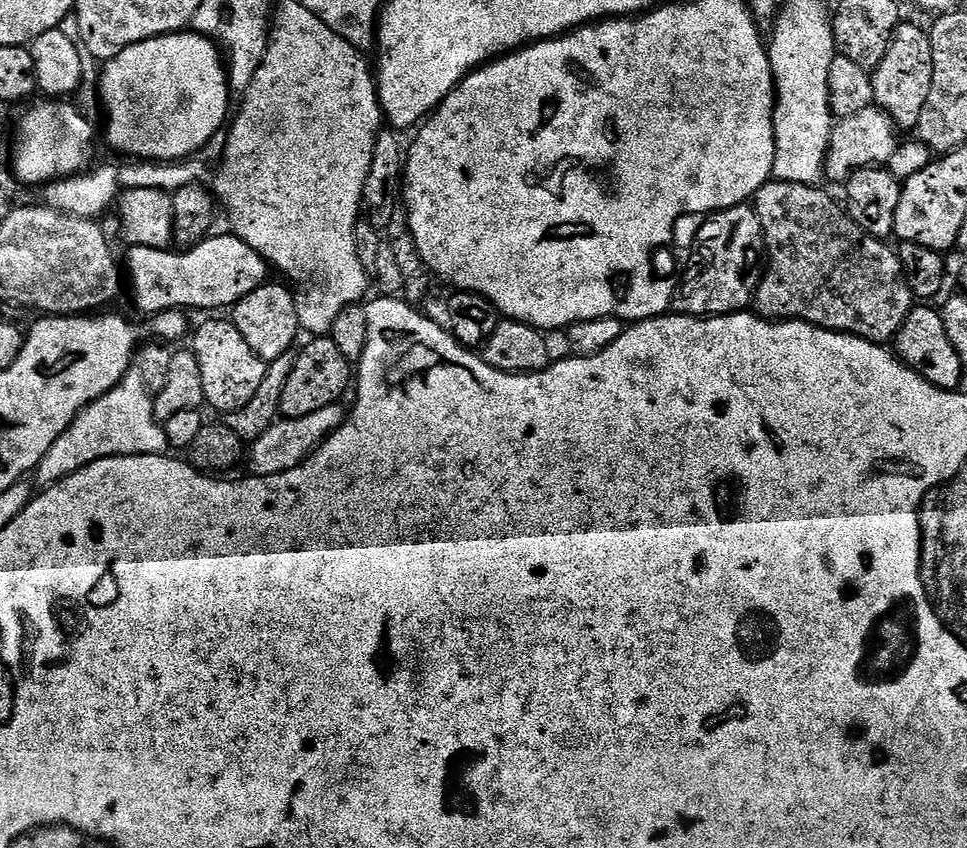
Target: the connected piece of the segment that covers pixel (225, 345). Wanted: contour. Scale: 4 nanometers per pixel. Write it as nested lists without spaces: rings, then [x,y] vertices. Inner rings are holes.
[[[231,319],[208,320],[191,337],[191,351],[196,353],[198,366],[202,370],[202,390],[205,405],[216,412],[227,414],[246,406],[254,394],[258,394],[258,386],[262,386],[262,378],[266,378],[268,364],[246,343],[240,331]]]

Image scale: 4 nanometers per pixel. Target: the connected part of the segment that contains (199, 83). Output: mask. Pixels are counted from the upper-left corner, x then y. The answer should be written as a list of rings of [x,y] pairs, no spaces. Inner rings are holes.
[[[185,30],[169,36],[150,38],[134,46],[126,46],[122,54],[103,65],[100,96],[108,111],[108,144],[116,152],[136,162],[171,162],[184,160],[204,148],[225,127],[230,97],[229,71],[216,41],[199,32]]]

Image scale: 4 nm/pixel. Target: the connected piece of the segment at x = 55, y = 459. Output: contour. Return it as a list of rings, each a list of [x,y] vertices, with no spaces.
[[[129,371],[128,375],[120,381],[114,390],[110,390],[102,398],[95,400],[93,404],[83,408],[77,414],[75,422],[71,424],[64,433],[46,450],[42,462],[34,471],[34,480],[41,489],[50,488],[52,485],[64,480],[70,474],[98,462],[102,458],[111,456],[163,456],[169,451],[168,439],[164,433],[161,421],[156,419],[154,407],[154,396],[146,390],[139,371]]]

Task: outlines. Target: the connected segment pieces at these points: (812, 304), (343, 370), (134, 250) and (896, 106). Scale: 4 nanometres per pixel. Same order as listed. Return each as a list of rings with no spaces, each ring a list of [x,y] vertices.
[[[771,179],[767,184],[763,184],[755,194],[754,207],[758,218],[762,222],[764,231],[764,246],[766,249],[766,267],[760,277],[760,284],[756,287],[756,298],[754,308],[759,315],[766,320],[779,322],[781,320],[805,320],[806,323],[814,325],[816,328],[829,328],[832,332],[845,332],[848,336],[857,336],[863,340],[870,341],[871,344],[887,345],[895,341],[898,330],[906,322],[906,318],[911,314],[914,307],[914,297],[910,286],[904,277],[902,262],[895,247],[891,248],[891,243],[874,238],[858,226],[848,215],[845,205],[840,204],[832,196],[827,196],[823,192],[823,187],[810,184],[795,184],[794,182],[782,182],[778,179]]]
[[[312,338],[304,349],[299,349],[294,370],[290,370],[290,378],[286,378],[286,387],[282,389],[280,416],[285,420],[306,418],[306,414],[314,414],[331,404],[339,404],[345,398],[344,391],[349,391],[354,380],[353,365],[334,346],[330,338]]]
[[[235,234],[227,235],[210,236],[198,247],[178,253],[168,248],[140,245],[129,247],[126,262],[130,270],[135,306],[146,316],[160,315],[166,311],[189,310],[188,308],[227,309],[246,294],[267,283],[268,272],[270,273],[268,261]]]
[[[902,22],[892,37],[886,58],[872,72],[875,107],[881,108],[897,129],[914,130],[918,126],[918,118],[922,118],[922,106],[926,106],[926,97],[930,95],[933,82],[934,50],[931,35],[914,24]]]

